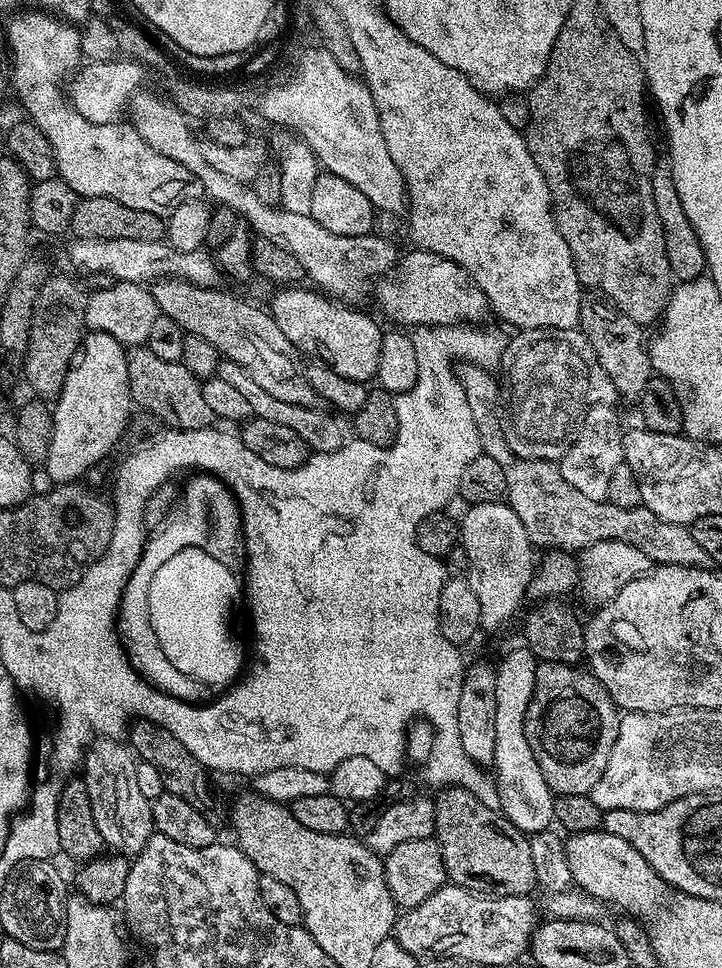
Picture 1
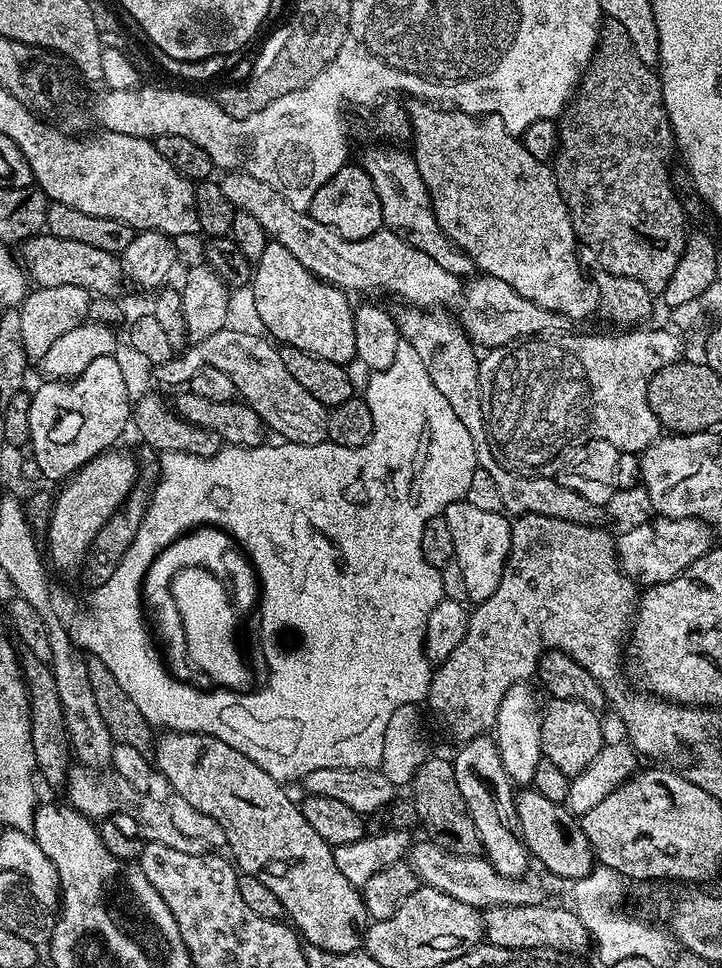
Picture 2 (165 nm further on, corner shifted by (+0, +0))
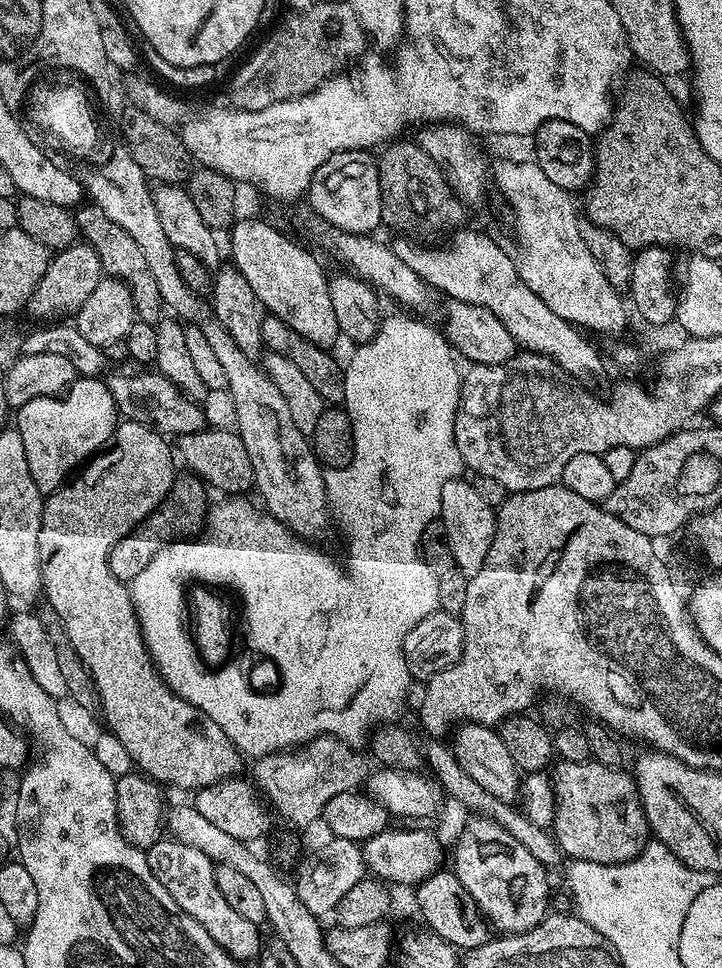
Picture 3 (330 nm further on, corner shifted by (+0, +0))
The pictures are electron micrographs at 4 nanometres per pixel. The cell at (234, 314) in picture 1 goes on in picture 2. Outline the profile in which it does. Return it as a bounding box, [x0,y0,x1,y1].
[21,232,123,297]

